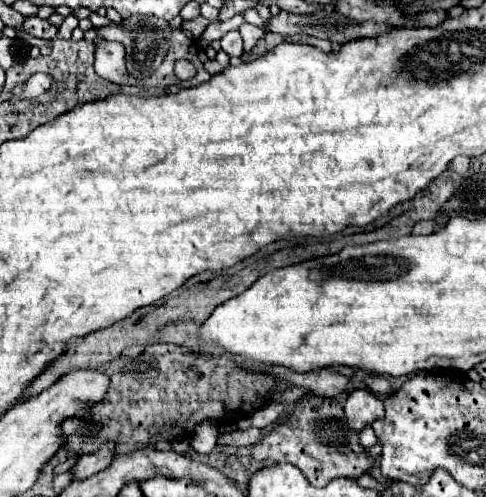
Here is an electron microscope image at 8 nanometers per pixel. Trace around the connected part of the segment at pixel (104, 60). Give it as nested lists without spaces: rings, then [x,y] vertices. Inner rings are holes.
[[[104,38],[96,40],[96,62],[94,62],[96,74],[114,84],[141,85],[140,80],[128,74],[124,66],[124,54],[126,50],[120,42],[110,42]]]

